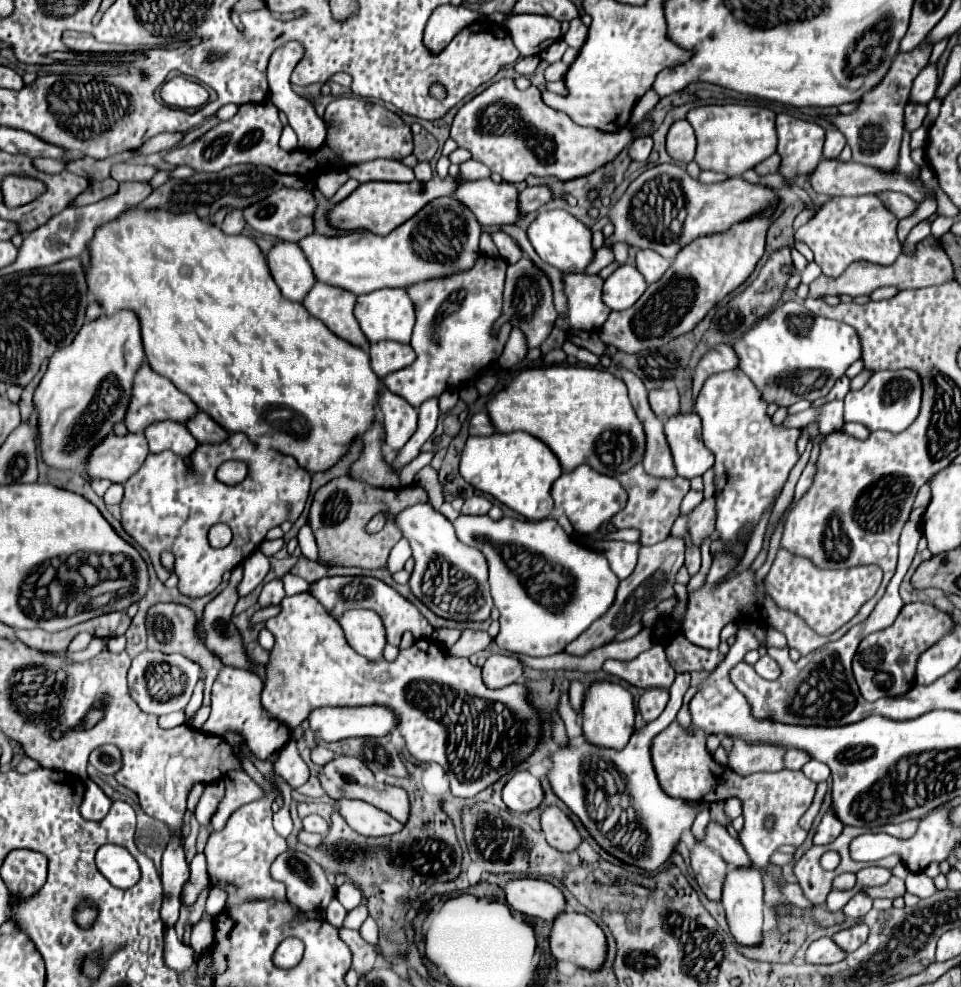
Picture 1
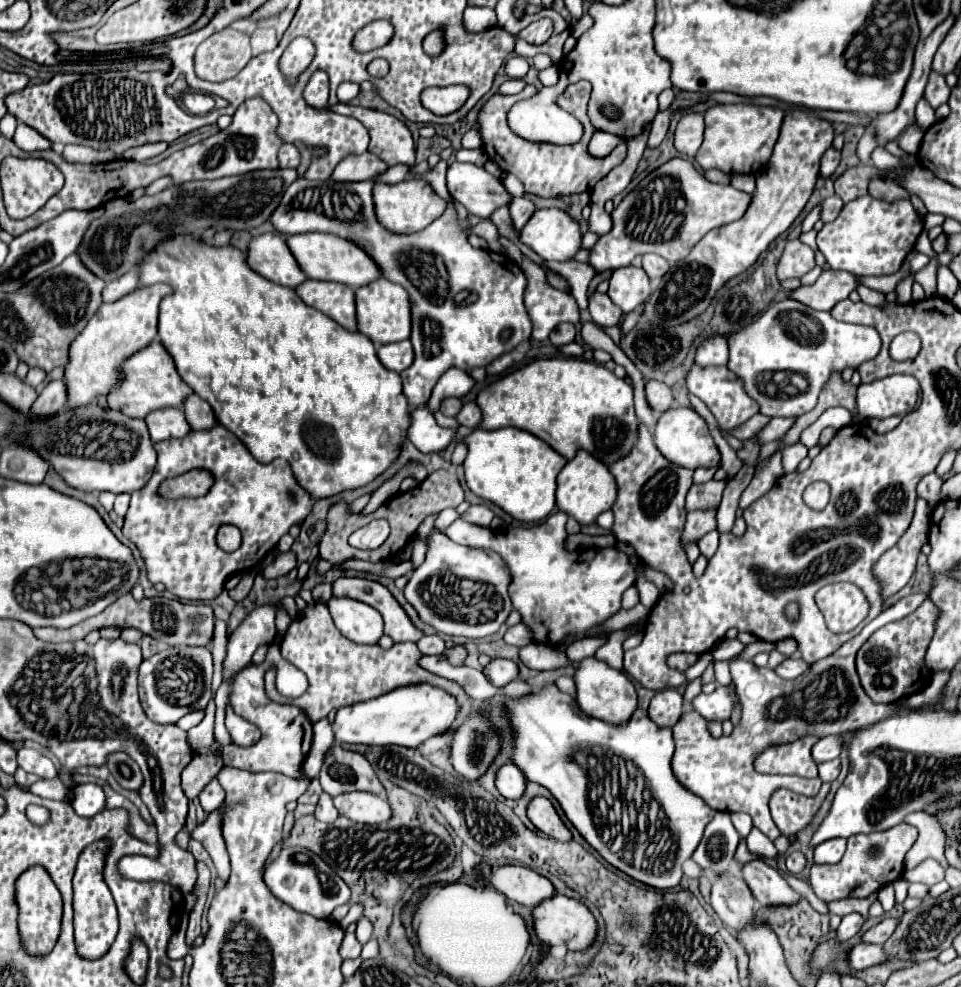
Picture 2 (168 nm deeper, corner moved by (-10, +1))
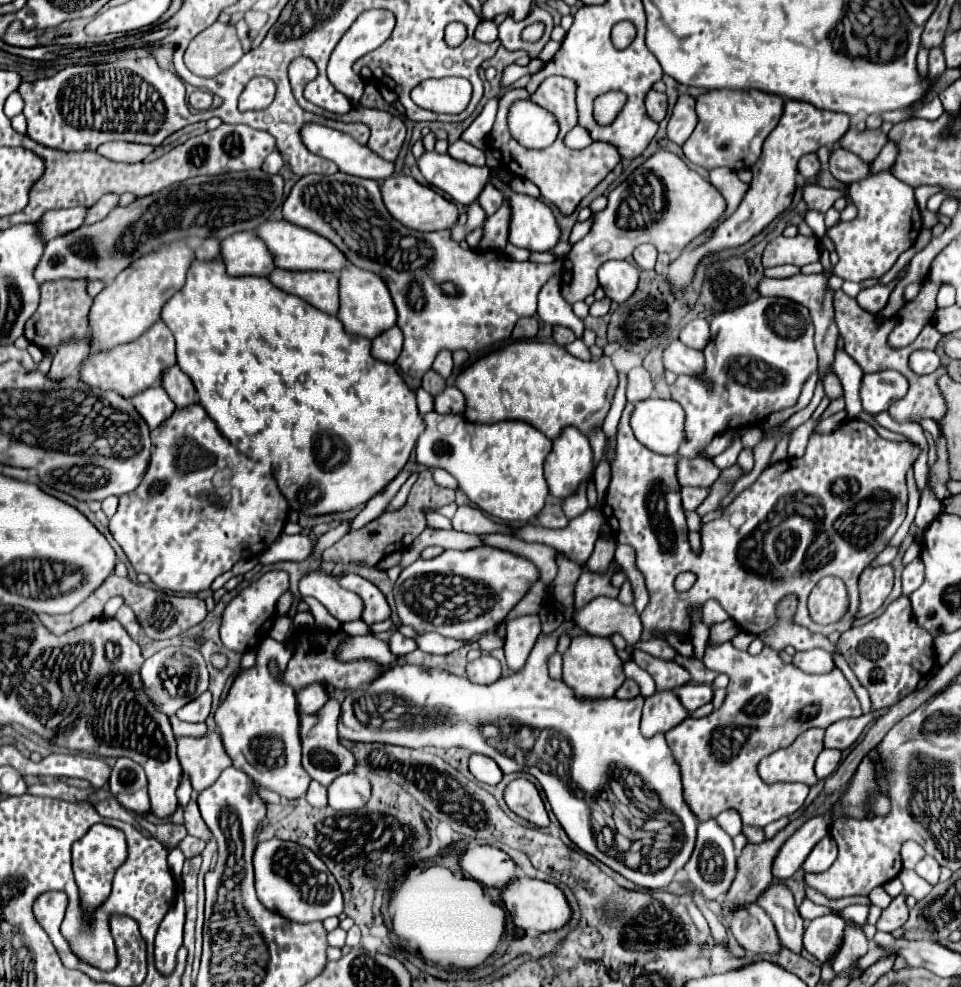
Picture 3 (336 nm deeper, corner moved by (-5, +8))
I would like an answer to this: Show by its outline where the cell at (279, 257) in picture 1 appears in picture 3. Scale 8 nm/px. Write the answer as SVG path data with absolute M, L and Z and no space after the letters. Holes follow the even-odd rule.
M255 231L235 233L221 241L221 259L227 267L227 273L231 273L233 277L265 277L275 269L271 253L267 251L265 243L255 235Z

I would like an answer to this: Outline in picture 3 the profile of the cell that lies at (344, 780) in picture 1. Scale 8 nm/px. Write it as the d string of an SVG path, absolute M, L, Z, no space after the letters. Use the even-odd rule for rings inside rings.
M327 699L327 703L313 715L299 713L299 735L301 735L301 747L303 747L303 769L309 773L311 779L319 781L321 785L329 785L339 775L351 773L355 767L355 757L349 749L345 749L337 739L337 721L341 713L341 703L335 699Z

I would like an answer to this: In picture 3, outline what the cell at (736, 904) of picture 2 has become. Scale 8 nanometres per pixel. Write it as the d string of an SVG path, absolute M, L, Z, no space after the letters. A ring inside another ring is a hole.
M747 905L745 909L737 909L731 915L729 931L745 951L751 951L755 955L777 955L781 949L781 941L777 937L773 921L759 905Z

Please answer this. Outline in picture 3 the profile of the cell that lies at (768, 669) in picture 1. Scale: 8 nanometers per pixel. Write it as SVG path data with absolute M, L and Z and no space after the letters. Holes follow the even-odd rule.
M811 649L803 653L795 653L793 663L805 673L829 673L831 669L835 669L831 653L825 649Z

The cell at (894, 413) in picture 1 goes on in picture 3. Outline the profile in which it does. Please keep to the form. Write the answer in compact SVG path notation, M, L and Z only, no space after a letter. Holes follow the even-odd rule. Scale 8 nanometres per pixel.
M879 371L863 377L861 403L863 411L877 415L907 393L907 379L897 371Z

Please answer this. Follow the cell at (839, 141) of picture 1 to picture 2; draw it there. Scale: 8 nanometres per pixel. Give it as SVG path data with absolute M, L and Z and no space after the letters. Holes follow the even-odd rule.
M828 148L826 152L824 152L824 156L822 156L822 164L820 164L820 174L822 176L830 176L836 168L838 168L838 164L840 164L840 150L836 150L836 148Z

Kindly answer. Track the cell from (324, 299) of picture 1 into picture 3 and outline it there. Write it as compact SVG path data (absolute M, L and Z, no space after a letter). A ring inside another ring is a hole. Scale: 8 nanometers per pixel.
M273 269L269 281L285 293L297 295L313 307L335 315L339 307L339 277L329 271Z

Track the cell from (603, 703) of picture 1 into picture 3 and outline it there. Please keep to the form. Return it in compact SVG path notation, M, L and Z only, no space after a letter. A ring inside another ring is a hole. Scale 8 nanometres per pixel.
M587 633L571 637L569 649L563 653L563 681L571 689L575 689L577 697L589 697L589 699L613 697L615 691L625 681L625 673L623 673L623 661L619 659L611 639Z

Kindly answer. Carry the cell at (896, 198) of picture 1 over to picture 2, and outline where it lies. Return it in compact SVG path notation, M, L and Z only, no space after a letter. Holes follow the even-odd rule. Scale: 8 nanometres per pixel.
M874 178L872 182L870 182L870 194L874 196L874 198L882 198L882 200L886 200L886 202L894 202L894 200L908 200L910 198L910 194L904 190L904 188L900 188L898 184L894 184L892 180L880 180L880 178Z

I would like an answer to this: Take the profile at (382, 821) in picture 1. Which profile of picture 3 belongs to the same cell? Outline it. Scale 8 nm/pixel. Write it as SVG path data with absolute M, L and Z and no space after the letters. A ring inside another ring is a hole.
M345 773L327 787L327 801L337 811L359 809L367 803L369 795L371 795L369 781L365 777L359 777L357 773Z

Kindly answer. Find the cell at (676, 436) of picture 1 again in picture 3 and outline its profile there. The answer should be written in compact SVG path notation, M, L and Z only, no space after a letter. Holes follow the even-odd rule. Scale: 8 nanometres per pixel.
M651 397L639 401L631 413L631 429L635 437L659 455L677 455L683 435L683 409L673 399Z

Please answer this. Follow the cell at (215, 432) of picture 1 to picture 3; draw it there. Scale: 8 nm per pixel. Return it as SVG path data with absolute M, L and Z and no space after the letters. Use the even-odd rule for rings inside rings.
M177 365L167 369L167 373L163 373L161 387L167 391L167 395L177 407L187 407L197 401L197 393L191 379L187 379L187 375Z

